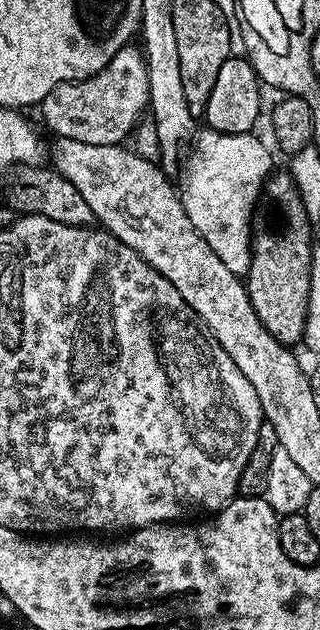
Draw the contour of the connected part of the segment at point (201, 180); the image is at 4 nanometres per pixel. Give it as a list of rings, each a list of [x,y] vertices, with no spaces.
[[[199,131],[193,145],[194,153],[186,164],[186,177],[180,183],[182,205],[192,226],[196,226],[204,242],[212,246],[216,258],[239,278],[245,277],[250,270],[252,217],[275,167],[265,142],[256,137],[249,132]]]

